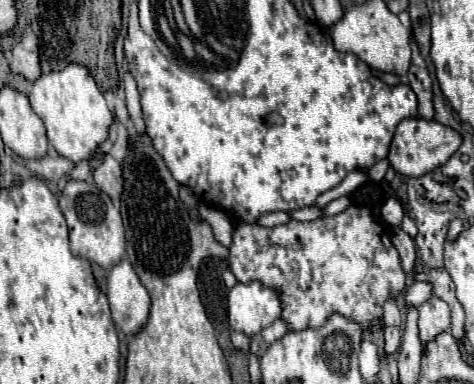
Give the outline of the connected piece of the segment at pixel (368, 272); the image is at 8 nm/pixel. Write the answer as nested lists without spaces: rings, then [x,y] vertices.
[[[350,206],[346,208],[344,212],[336,214],[336,216],[328,216],[328,218],[318,218],[318,220],[312,220],[312,222],[298,222],[298,220],[290,220],[282,226],[276,226],[276,228],[264,228],[264,226],[258,226],[258,224],[246,224],[246,222],[240,222],[234,230],[234,242],[230,246],[230,256],[228,256],[228,262],[230,262],[230,270],[234,272],[234,276],[238,278],[238,282],[242,284],[248,284],[250,280],[262,280],[262,284],[270,284],[270,288],[278,288],[278,296],[282,296],[282,320],[288,324],[288,330],[306,330],[306,328],[318,328],[322,326],[332,314],[340,314],[340,316],[346,316],[348,320],[360,324],[362,330],[374,330],[380,322],[382,322],[382,306],[388,298],[396,298],[404,286],[406,286],[406,274],[402,270],[402,264],[400,264],[400,256],[398,256],[398,250],[394,248],[392,240],[390,240],[390,228],[382,222],[376,222],[374,214],[368,210],[368,208],[362,208],[362,206]]]

